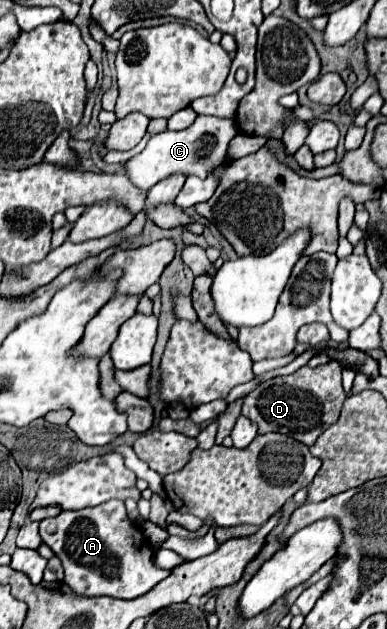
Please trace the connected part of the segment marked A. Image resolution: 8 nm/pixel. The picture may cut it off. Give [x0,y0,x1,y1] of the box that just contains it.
[39,501,169,599]

